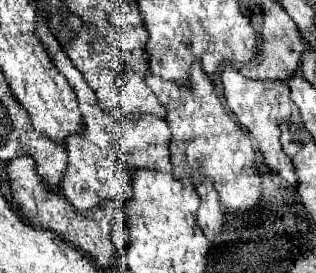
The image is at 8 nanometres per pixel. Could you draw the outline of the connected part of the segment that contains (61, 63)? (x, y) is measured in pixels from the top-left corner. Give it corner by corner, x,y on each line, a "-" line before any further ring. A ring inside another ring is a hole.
39,27
49,53
53,53
53,61
57,69
67,77
67,81
73,85
77,99
79,99
79,109
83,115
83,125
85,131
83,135
73,135
67,139
67,171
63,179
61,193
65,199
77,209
77,211
89,211
97,205
101,205
105,199
109,201
119,201
125,203
131,193
131,171
133,169
157,169
157,171
173,171
169,167
169,139
171,131
163,119
157,119
155,115
143,115
139,119
133,119
129,123
115,121
109,113
105,113
93,89
85,83
81,71
71,63
71,59
63,53
57,41
49,37
47,27

